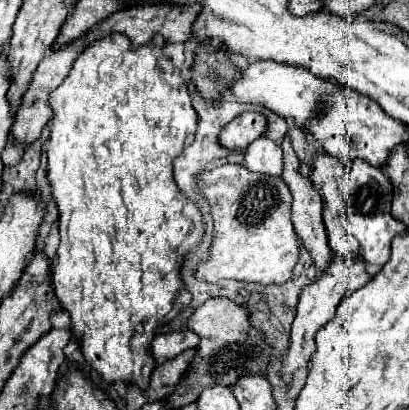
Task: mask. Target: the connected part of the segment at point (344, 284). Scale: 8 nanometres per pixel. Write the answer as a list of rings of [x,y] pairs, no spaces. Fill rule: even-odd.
[[[334,253],[332,261],[328,263],[328,267],[310,283],[302,289],[300,293],[300,299],[298,299],[298,313],[296,313],[296,319],[292,323],[292,331],[290,331],[290,349],[288,349],[288,355],[284,359],[284,365],[282,365],[282,373],[284,373],[284,381],[290,383],[292,381],[292,375],[296,369],[300,367],[306,367],[308,361],[310,361],[310,355],[316,351],[316,343],[314,343],[314,335],[320,327],[324,327],[328,321],[332,321],[334,313],[336,313],[336,307],[338,303],[342,301],[344,295],[360,289],[364,283],[368,283],[372,277],[370,273],[366,271],[366,263],[362,259],[356,259],[354,263],[350,261],[344,261],[342,257],[338,257]]]

